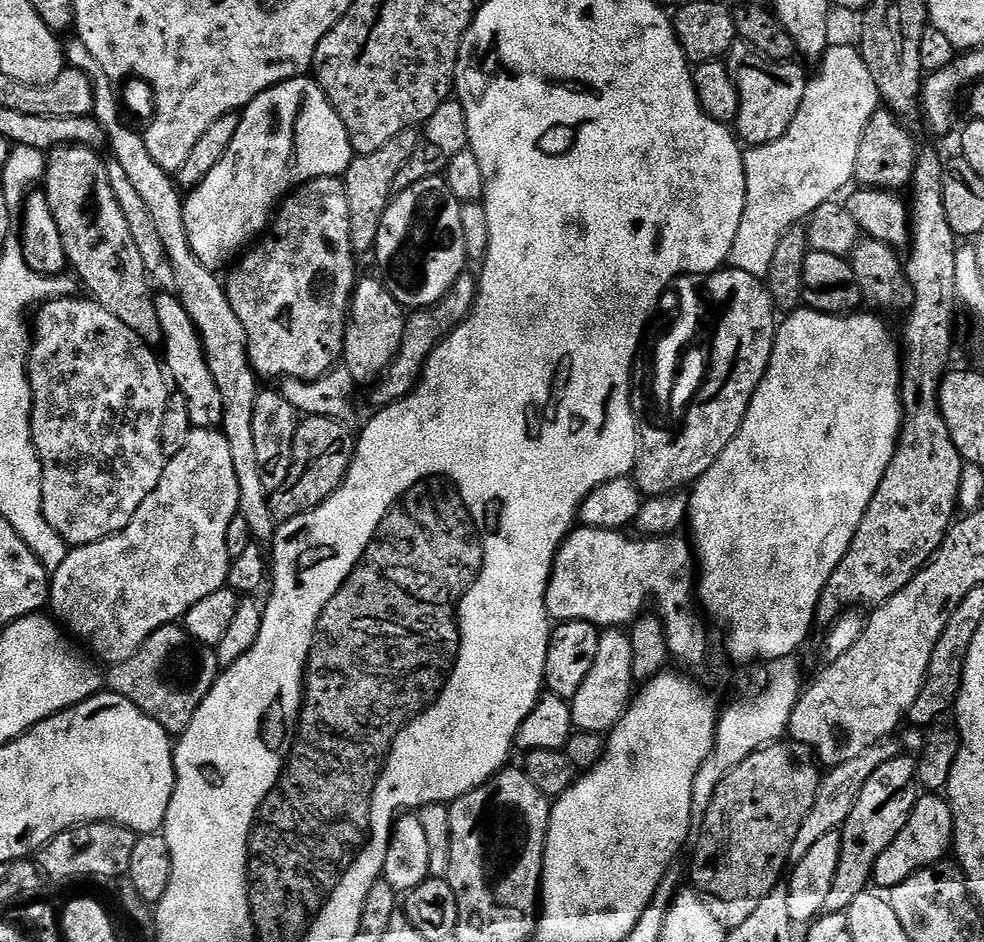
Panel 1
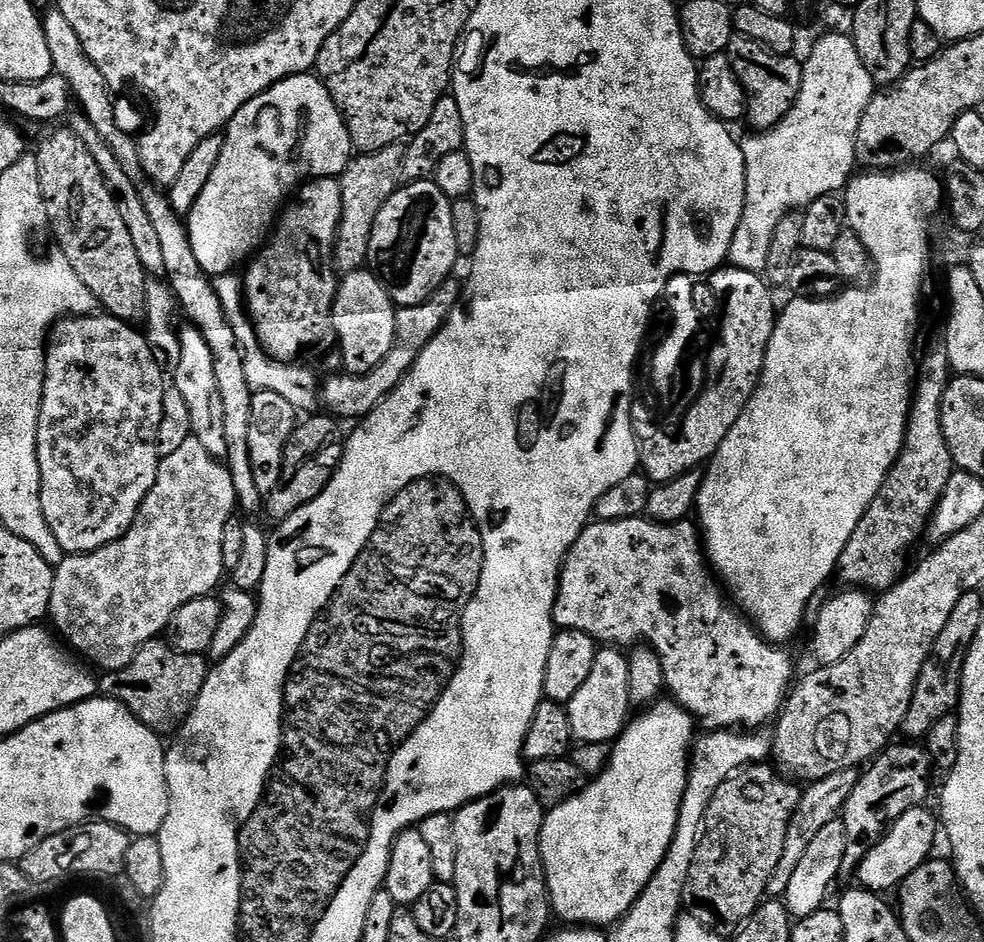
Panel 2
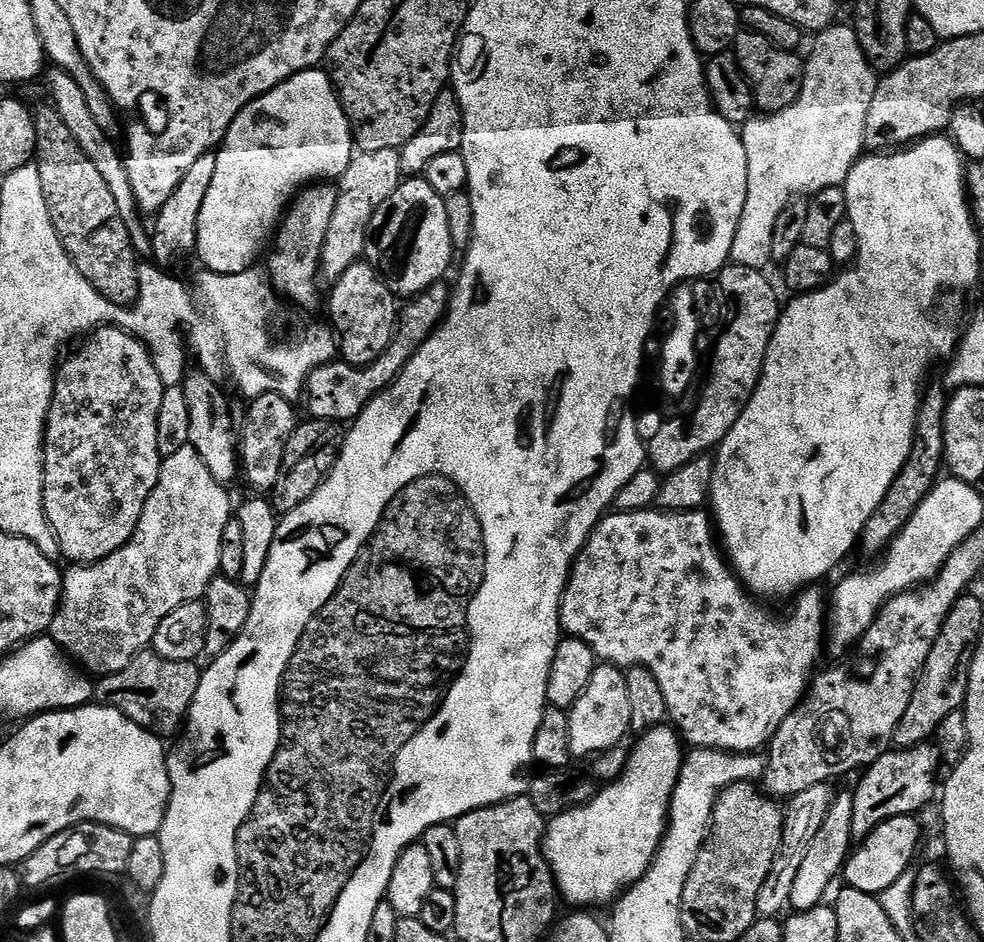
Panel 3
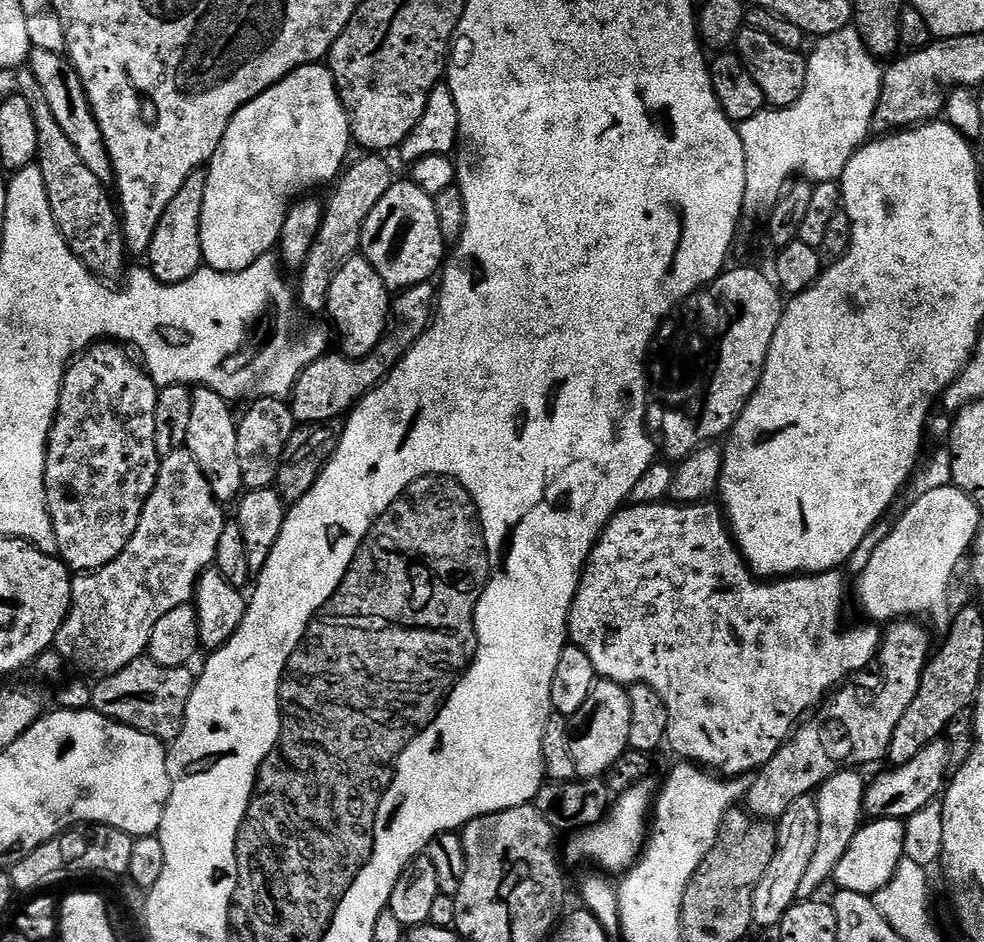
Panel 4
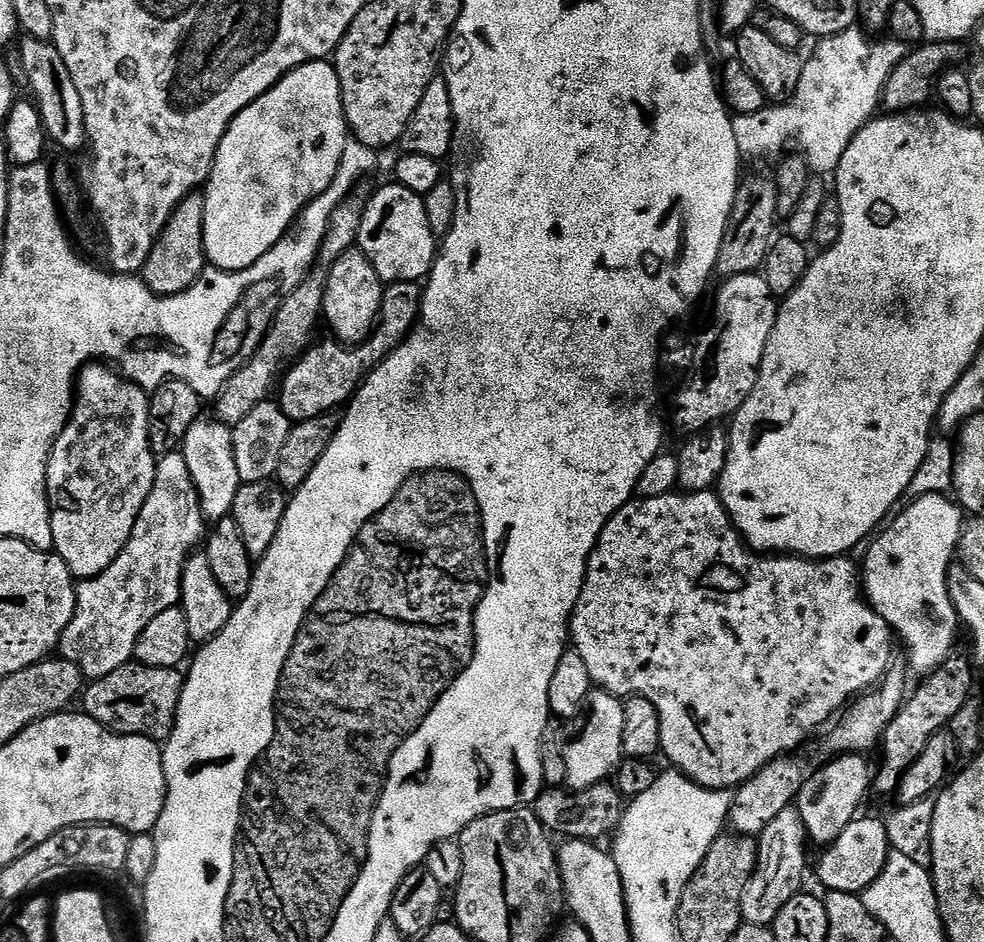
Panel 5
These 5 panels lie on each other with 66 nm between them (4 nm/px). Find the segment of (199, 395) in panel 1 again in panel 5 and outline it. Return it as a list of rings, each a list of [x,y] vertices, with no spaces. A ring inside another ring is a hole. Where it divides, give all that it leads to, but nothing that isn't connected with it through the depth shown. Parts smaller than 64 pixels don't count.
[[[201,418],[194,422],[194,426],[190,426],[182,445],[182,451],[200,494],[200,505],[204,510],[205,521],[219,522],[231,517],[234,498],[238,498],[241,483],[238,462],[234,462],[232,428],[219,419],[211,419]]]

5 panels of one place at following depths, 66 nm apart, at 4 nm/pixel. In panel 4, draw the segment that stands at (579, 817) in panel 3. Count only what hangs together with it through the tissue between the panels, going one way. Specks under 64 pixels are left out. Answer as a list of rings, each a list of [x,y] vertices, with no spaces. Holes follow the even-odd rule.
[[[647,783],[635,784],[630,790],[619,793],[609,807],[608,815],[600,823],[581,827],[580,833],[568,844],[569,858],[576,864],[583,860],[588,864],[597,864],[600,867],[597,869],[608,874],[627,872],[643,853],[650,831],[650,809],[654,804],[654,792],[648,787]]]

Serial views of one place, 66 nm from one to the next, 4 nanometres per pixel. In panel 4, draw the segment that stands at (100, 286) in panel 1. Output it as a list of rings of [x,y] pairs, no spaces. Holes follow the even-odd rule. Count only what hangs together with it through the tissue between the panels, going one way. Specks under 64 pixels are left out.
[[[24,65],[15,69],[13,76],[16,94],[29,104],[34,122],[37,123],[38,166],[42,170],[43,181],[46,182],[47,197],[50,198],[51,210],[59,232],[66,238],[71,252],[91,272],[101,279],[112,282],[112,279],[125,273],[128,251],[124,241],[123,225],[111,193],[97,175],[87,169],[78,155],[78,150],[74,149],[74,144],[55,121],[54,114],[47,104],[46,94],[43,93],[38,78],[34,77],[32,68]]]

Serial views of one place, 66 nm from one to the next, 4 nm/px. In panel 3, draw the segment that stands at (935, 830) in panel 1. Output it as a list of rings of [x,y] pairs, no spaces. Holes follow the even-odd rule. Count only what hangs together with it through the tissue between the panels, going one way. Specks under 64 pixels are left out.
[[[915,815],[890,818],[878,825],[865,840],[859,841],[858,847],[844,863],[843,883],[874,897],[890,890],[890,885],[898,882],[898,878],[913,867],[912,859],[920,848],[920,824],[916,819]]]

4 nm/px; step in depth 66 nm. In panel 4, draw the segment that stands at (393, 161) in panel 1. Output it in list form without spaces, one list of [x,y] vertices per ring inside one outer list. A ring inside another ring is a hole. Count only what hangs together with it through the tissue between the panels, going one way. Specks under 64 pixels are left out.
[[[364,154],[361,160],[354,164],[349,163],[343,174],[335,181],[331,189],[332,198],[324,204],[324,217],[314,246],[303,268],[298,272],[300,304],[306,311],[323,313],[327,309],[330,282],[334,282],[334,274],[338,274],[338,270],[351,256],[360,252],[362,226],[366,226],[366,218],[370,218],[370,210],[374,210],[374,206],[382,202],[386,190],[390,190],[394,182],[392,168],[384,160],[387,159],[380,154]]]

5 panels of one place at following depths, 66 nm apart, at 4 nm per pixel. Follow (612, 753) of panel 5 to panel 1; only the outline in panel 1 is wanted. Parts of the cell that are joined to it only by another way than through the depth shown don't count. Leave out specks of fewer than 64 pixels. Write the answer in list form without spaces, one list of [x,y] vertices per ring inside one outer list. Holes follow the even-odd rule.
[[[618,628],[603,629],[598,638],[598,655],[594,657],[594,666],[586,674],[578,694],[571,700],[572,727],[581,732],[607,734],[624,716],[634,695],[632,663],[634,653],[630,651],[628,632]]]

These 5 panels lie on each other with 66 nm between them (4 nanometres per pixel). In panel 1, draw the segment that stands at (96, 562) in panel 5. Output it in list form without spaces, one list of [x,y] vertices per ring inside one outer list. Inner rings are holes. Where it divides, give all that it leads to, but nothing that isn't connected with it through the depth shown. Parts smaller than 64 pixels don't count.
[[[64,296],[35,309],[32,347],[28,349],[32,441],[42,466],[42,510],[46,522],[72,546],[93,544],[121,532],[150,490],[158,486],[166,463],[160,445],[162,414],[170,395],[157,353],[95,300],[76,299]]]

